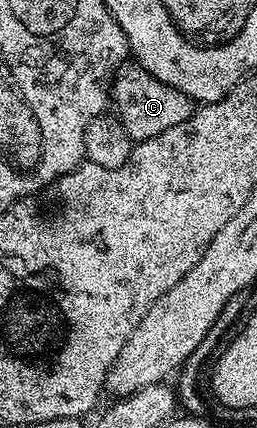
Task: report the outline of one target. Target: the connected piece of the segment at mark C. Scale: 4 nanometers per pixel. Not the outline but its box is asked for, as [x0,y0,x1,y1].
[112,64,196,144]

